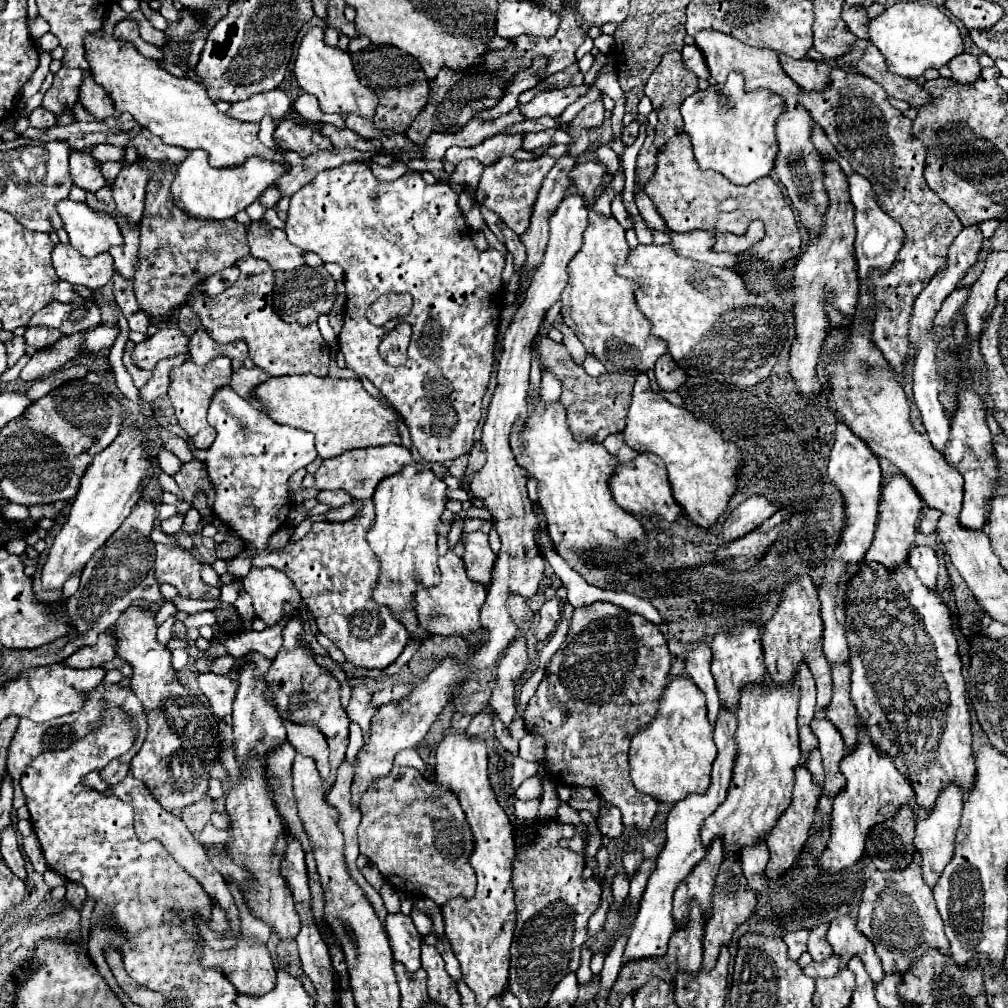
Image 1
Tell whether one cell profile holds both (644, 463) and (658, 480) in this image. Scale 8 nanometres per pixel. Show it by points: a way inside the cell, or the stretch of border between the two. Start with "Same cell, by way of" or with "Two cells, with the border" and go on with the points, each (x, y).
Same cell, by way of (647, 474)

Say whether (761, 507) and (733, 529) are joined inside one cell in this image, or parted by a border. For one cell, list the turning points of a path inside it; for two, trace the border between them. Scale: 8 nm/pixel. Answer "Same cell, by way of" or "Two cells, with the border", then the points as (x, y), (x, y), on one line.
Same cell, by way of (747, 519)

